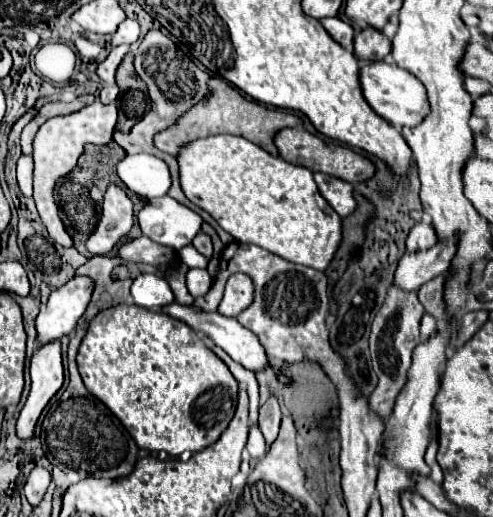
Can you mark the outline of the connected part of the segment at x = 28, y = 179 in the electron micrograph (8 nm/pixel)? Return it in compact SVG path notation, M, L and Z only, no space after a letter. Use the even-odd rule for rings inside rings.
M23 154L17 162L17 182L21 192L29 198L33 192L33 156Z

